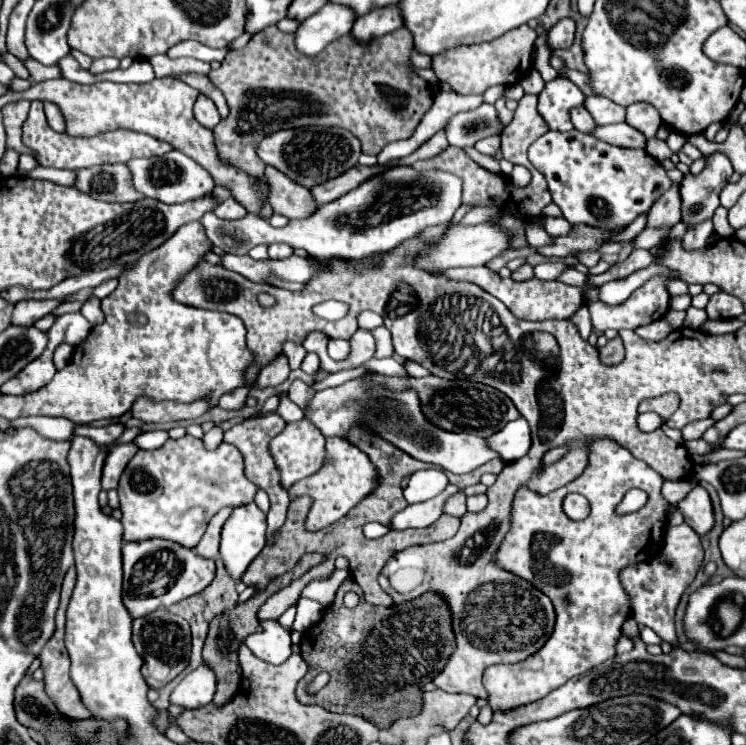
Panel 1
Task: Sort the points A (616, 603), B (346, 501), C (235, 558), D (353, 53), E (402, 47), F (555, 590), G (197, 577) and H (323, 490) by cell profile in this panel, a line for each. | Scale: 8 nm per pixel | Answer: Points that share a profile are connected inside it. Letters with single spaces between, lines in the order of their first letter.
A F
B H
C
D E
G

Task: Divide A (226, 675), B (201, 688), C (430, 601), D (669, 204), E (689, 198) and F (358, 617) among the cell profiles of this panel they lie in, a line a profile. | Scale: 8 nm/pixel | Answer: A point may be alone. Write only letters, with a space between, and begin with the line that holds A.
A
B
C F
D
E

